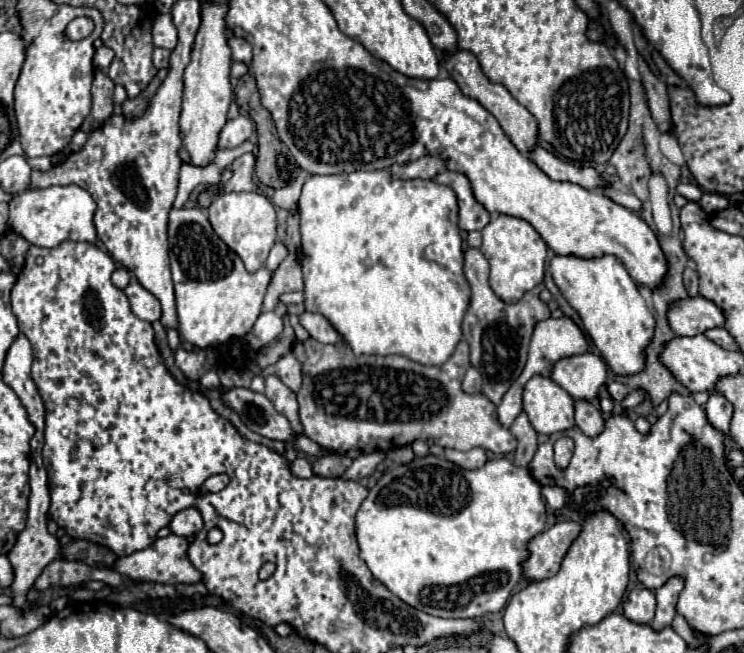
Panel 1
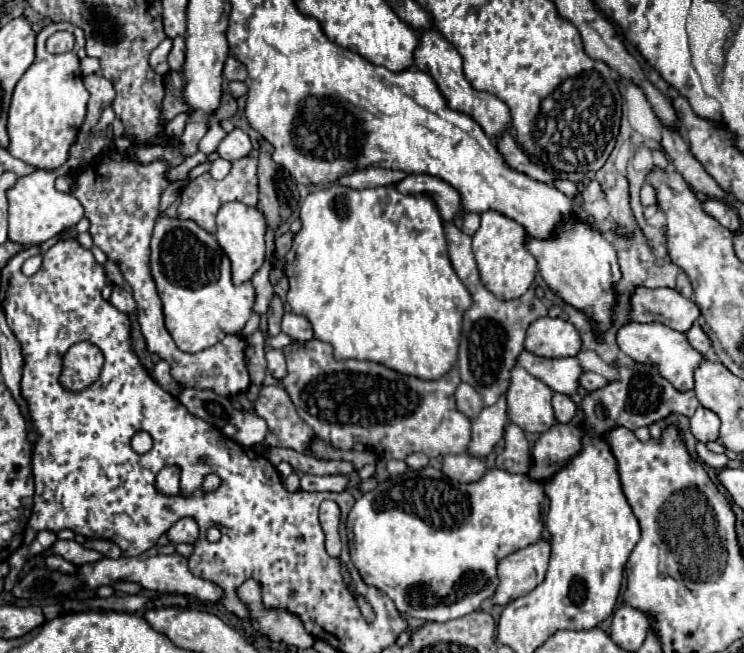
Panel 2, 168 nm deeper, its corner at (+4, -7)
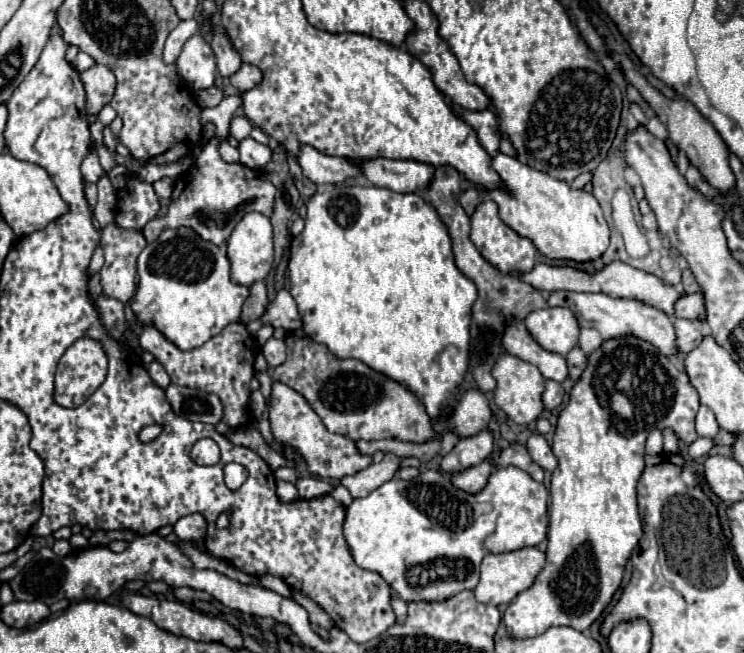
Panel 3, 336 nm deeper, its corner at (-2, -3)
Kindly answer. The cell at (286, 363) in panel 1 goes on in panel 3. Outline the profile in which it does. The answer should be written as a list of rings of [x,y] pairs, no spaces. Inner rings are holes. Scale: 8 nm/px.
[[[271,337],[271,339],[263,345],[263,355],[265,355],[269,367],[281,365],[281,363],[285,361],[285,357],[287,357],[287,355],[285,355],[285,343],[283,343],[281,339]]]

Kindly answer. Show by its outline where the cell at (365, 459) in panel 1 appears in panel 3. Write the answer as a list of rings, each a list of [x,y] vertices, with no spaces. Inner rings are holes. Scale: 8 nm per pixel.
[[[303,477],[303,479],[297,479],[295,483],[297,487],[297,495],[299,499],[315,499],[315,497],[323,497],[327,493],[331,493],[333,485],[325,479],[319,479],[319,477]]]

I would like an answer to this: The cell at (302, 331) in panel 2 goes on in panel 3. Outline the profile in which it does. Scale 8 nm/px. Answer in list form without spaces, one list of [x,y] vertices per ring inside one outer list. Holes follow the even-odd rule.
[[[281,289],[277,297],[267,305],[265,313],[261,315],[263,325],[271,327],[283,327],[285,331],[301,329],[301,317],[297,311],[297,305],[287,289]]]

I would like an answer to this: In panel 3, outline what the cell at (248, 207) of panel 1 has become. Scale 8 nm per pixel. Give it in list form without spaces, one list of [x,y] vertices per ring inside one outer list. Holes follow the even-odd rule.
[[[247,213],[227,241],[227,257],[231,261],[231,281],[247,287],[255,281],[263,281],[273,263],[273,233],[269,219],[261,213]]]

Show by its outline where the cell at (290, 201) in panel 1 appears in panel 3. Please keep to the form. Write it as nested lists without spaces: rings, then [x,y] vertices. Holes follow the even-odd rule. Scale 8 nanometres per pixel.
[[[257,281],[249,287],[249,297],[243,303],[243,311],[241,311],[241,323],[247,325],[253,319],[259,319],[267,307],[269,299],[267,299],[267,291],[265,291],[265,283]]]

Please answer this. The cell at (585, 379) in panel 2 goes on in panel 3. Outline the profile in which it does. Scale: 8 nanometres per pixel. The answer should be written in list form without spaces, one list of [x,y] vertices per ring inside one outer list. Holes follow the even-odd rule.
[[[573,347],[567,355],[567,369],[569,369],[569,377],[575,381],[579,379],[579,373],[583,373],[583,365],[587,365],[587,355],[581,351],[581,347]]]

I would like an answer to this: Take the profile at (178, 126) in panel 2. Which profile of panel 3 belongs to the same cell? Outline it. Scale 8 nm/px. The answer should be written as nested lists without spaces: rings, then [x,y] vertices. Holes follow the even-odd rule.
[[[233,95],[233,97],[225,97],[217,107],[211,107],[207,111],[203,109],[201,121],[215,123],[217,133],[207,143],[203,153],[199,155],[199,159],[195,161],[195,167],[187,169],[181,177],[175,179],[171,205],[169,205],[167,213],[157,215],[155,219],[149,221],[149,225],[143,227],[143,235],[145,235],[147,243],[155,241],[165,229],[189,227],[201,239],[211,241],[215,245],[223,245],[243,215],[257,211],[257,213],[271,217],[273,207],[275,207],[275,191],[277,191],[275,185],[259,169],[249,169],[241,163],[225,163],[217,151],[219,139],[229,135],[229,121],[239,105],[241,105],[239,95]]]

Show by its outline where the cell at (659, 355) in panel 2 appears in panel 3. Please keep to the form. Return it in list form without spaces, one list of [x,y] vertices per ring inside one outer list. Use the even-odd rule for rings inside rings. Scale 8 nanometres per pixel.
[[[553,291],[547,299],[549,307],[567,307],[573,311],[581,327],[593,327],[597,329],[603,339],[607,337],[619,337],[619,335],[635,335],[643,337],[645,341],[651,341],[663,355],[677,353],[675,349],[675,329],[673,319],[665,315],[663,311],[639,301],[639,299],[627,299],[627,297],[609,297],[605,293],[575,293],[575,291]]]

